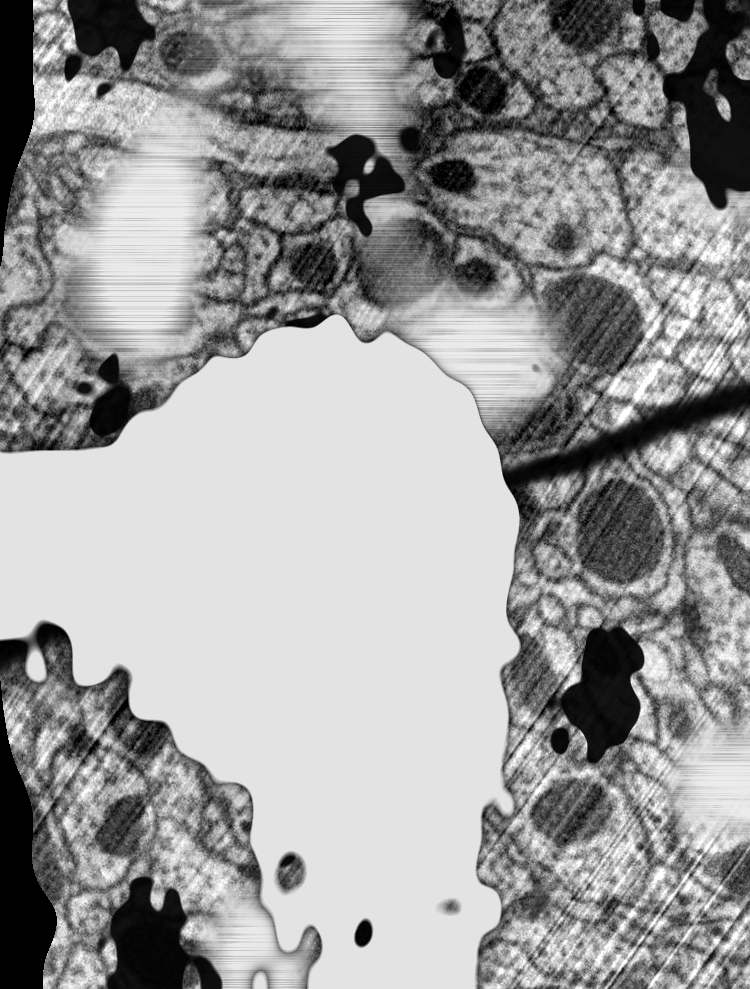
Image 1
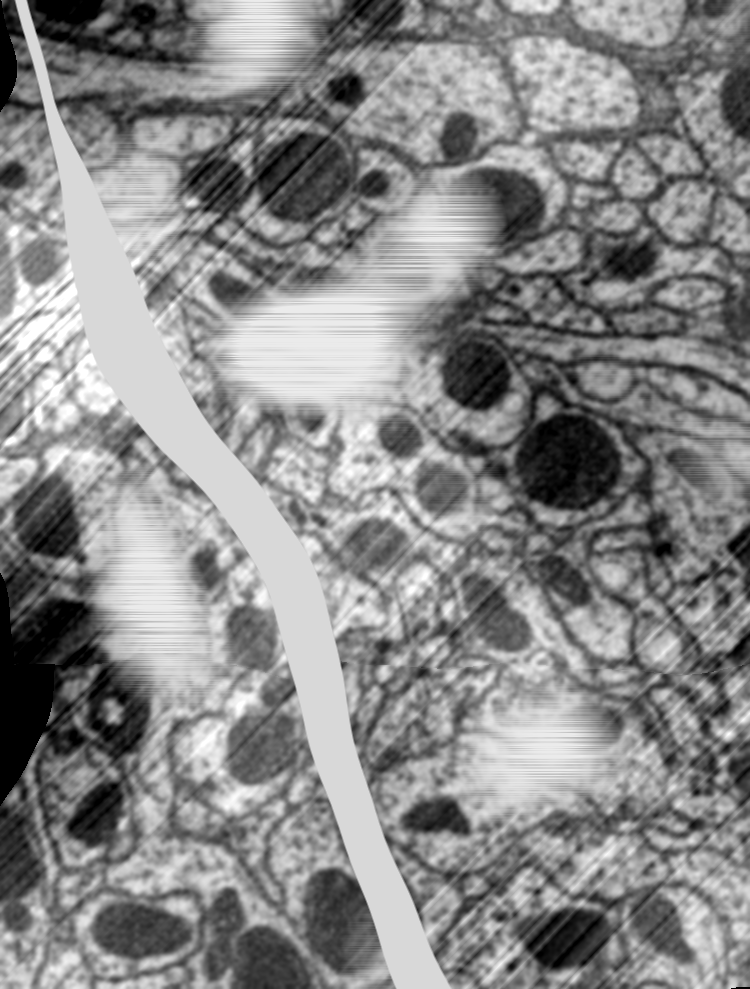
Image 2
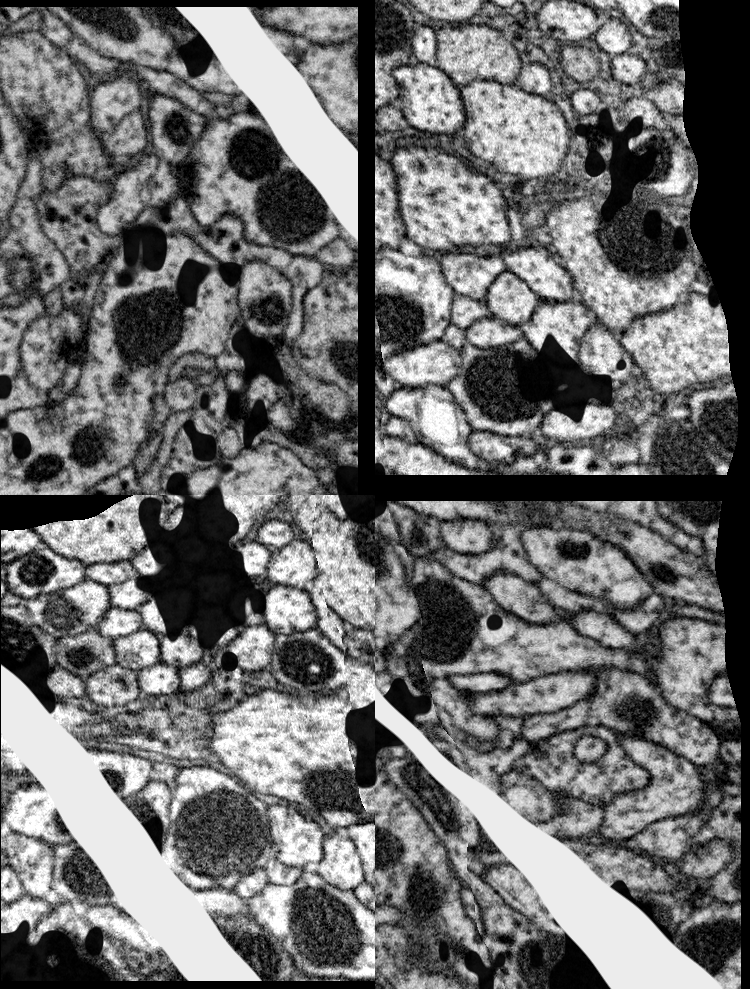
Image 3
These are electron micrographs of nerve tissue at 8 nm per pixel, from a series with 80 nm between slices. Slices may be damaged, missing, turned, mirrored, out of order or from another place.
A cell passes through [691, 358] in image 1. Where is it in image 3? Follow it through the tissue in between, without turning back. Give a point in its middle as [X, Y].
[486, 332]

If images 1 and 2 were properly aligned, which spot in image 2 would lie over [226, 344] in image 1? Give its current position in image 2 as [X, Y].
[144, 265]

